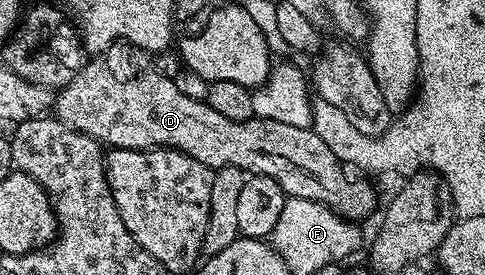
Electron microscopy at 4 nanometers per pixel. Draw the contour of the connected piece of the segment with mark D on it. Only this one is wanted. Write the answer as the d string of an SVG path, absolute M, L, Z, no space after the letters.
M119 42L108 46L103 52L91 55L89 59L79 72L77 69L67 79L66 87L57 93L53 111L66 127L88 134L99 144L111 149L131 148L144 152L148 148L174 148L196 158L196 162L211 170L238 168L250 176L267 176L282 187L287 197L327 204L342 219L351 222L362 222L365 216L373 214L378 196L373 186L366 181L369 179L353 180L342 161L336 158L336 154L332 154L332 150L328 150L328 146L324 146L313 127L300 129L285 122L257 118L232 122L232 118L216 114L216 110L212 110L205 99L186 96L185 90L176 81L169 80L164 73L154 69L150 61L153 60L151 53L135 44Z

